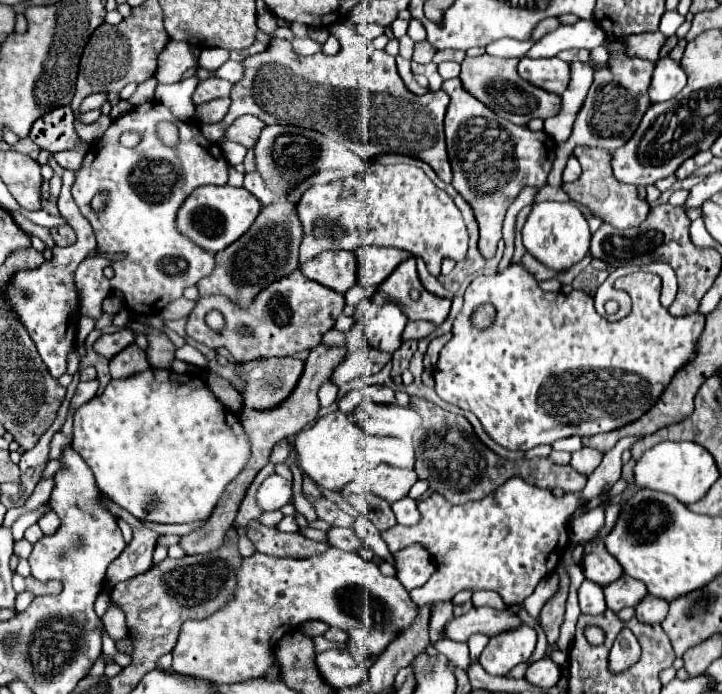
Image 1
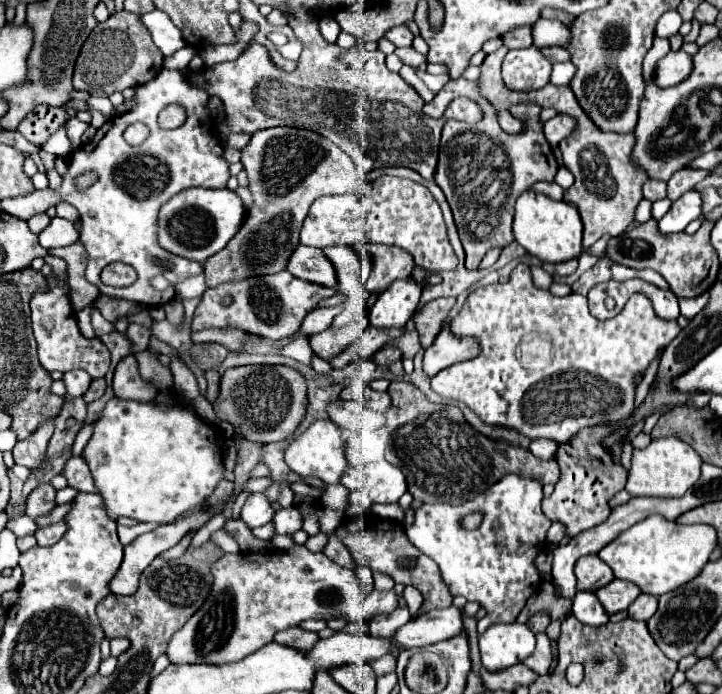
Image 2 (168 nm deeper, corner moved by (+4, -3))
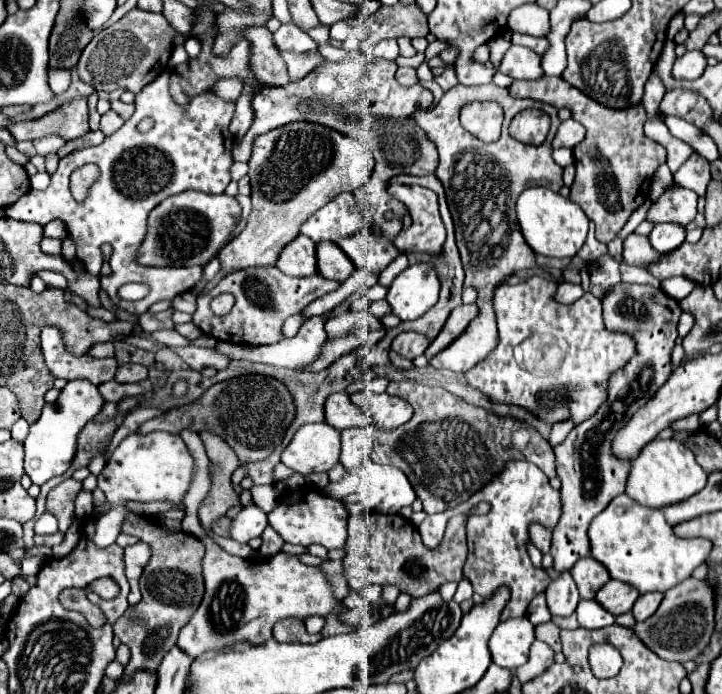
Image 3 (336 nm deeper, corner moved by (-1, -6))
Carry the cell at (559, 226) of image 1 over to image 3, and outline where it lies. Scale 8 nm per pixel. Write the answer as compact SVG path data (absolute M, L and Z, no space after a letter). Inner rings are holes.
M529 187L517 199L517 221L527 245L547 257L575 257L587 237L589 219L583 209L571 199L545 189L545 187Z

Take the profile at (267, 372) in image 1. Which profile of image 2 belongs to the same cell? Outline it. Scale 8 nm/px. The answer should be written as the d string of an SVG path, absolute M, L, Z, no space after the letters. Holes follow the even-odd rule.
M288 366L228 368L220 380L220 396L214 402L214 412L244 434L246 440L264 444L286 440L306 412L306 378Z

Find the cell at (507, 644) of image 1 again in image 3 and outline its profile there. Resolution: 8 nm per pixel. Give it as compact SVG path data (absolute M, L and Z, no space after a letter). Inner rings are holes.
M527 617L501 621L489 641L493 663L511 671L521 667L529 657L529 647L533 641L535 633Z

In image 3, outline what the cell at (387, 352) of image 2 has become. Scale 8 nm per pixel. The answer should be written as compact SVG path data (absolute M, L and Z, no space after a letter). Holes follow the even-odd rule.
M409 331L409 333L401 333L395 337L393 341L393 351L397 351L399 355L407 357L407 359L415 359L419 355L425 353L425 349L429 347L429 339L421 333L415 333L415 331Z

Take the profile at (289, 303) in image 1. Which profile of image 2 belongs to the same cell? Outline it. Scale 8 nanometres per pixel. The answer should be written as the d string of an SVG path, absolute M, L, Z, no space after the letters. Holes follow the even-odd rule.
M278 272L272 276L258 276L258 278L248 278L240 282L226 282L216 288L208 288L202 294L202 300L194 312L192 318L192 332L204 330L204 328L224 328L224 326L238 326L246 332L260 334L272 340L286 338L294 334L300 324L304 322L306 314L318 308L318 302L324 298L334 296L336 290L318 286L312 282L298 280L290 276L290 272ZM224 298L232 298L232 302L226 306Z

